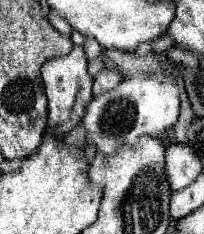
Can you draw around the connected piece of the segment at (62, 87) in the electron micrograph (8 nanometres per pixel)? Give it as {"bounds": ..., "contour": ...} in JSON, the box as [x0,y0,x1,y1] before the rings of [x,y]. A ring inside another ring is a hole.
{"bounds":[42,45,92,137],"contour":[[[74,45],[68,55],[48,59],[42,65],[42,81],[48,97],[48,127],[58,137],[62,137],[82,121],[84,111],[92,99],[92,77],[86,69],[86,55],[82,47]]]}

